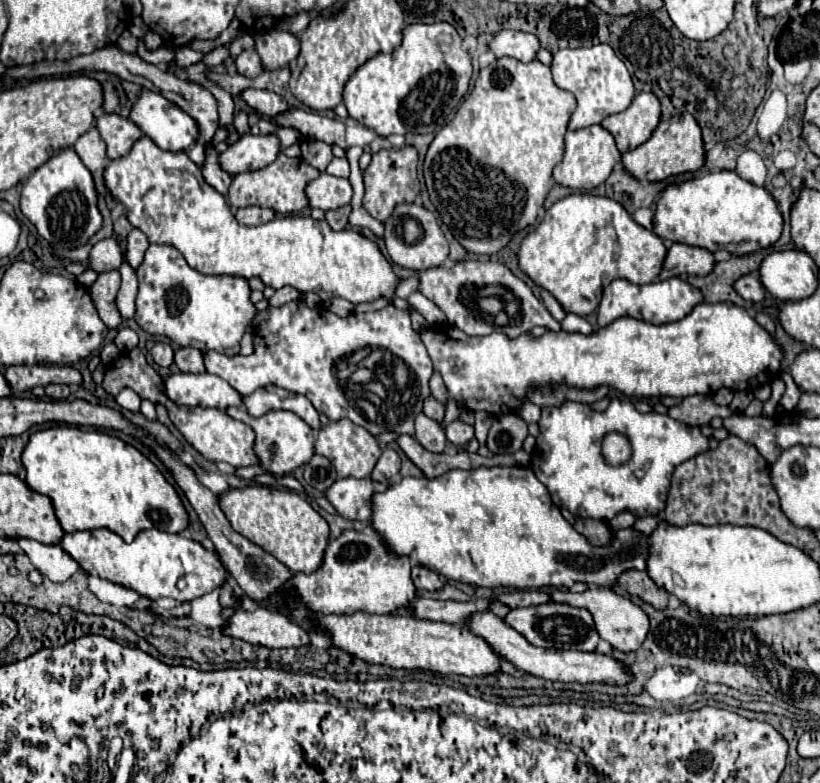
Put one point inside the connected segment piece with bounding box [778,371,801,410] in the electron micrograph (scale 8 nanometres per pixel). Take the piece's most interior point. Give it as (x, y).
(789, 401)

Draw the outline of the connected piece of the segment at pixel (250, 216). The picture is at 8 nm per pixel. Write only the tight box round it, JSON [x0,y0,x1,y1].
[235,207,275,225]

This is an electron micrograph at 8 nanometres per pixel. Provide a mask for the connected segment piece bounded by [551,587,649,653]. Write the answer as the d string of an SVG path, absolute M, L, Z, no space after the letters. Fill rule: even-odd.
M589 587L583 593L571 593L571 591L557 589L557 591L551 593L551 599L555 603L585 607L593 615L593 621L595 621L595 627L597 627L601 639L605 639L613 649L619 649L623 653L637 651L641 647L641 643L645 641L645 637L647 637L649 617L645 615L645 611L639 605L635 605L631 599L627 599L623 595L617 595L609 587Z

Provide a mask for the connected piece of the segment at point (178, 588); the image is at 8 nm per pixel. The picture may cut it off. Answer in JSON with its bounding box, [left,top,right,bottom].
[61,529,229,603]

